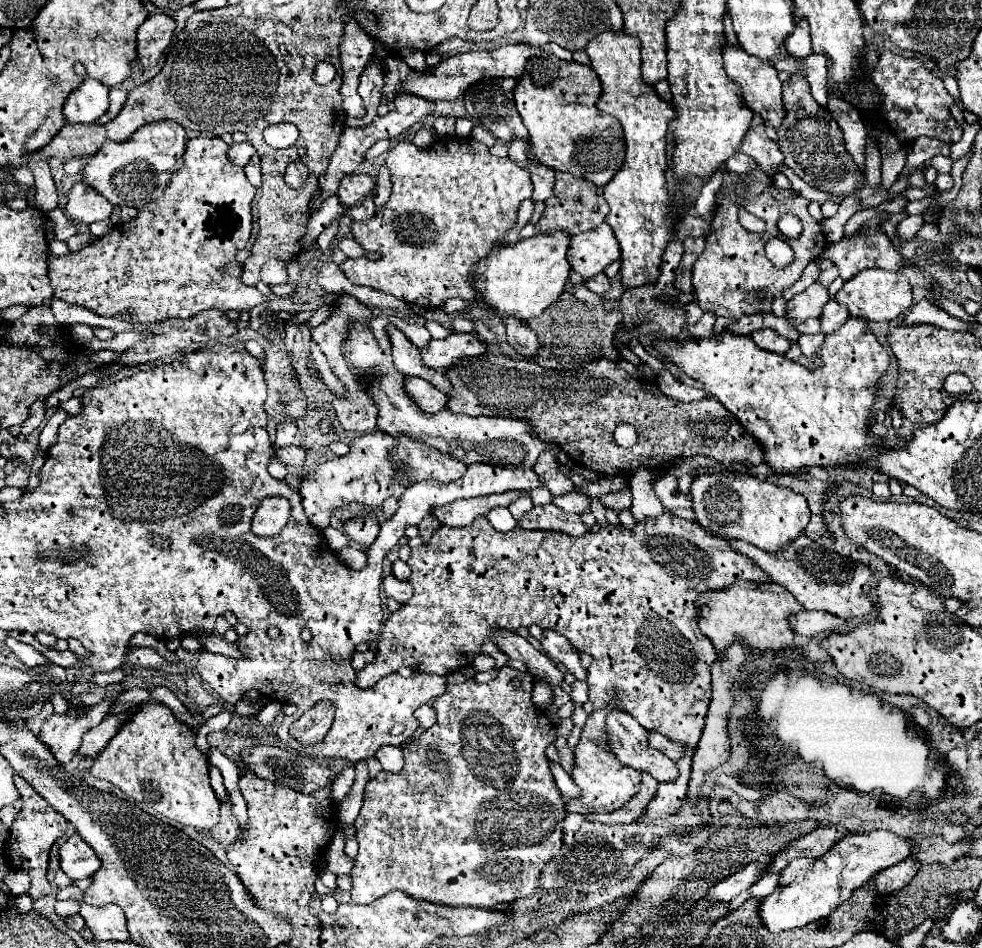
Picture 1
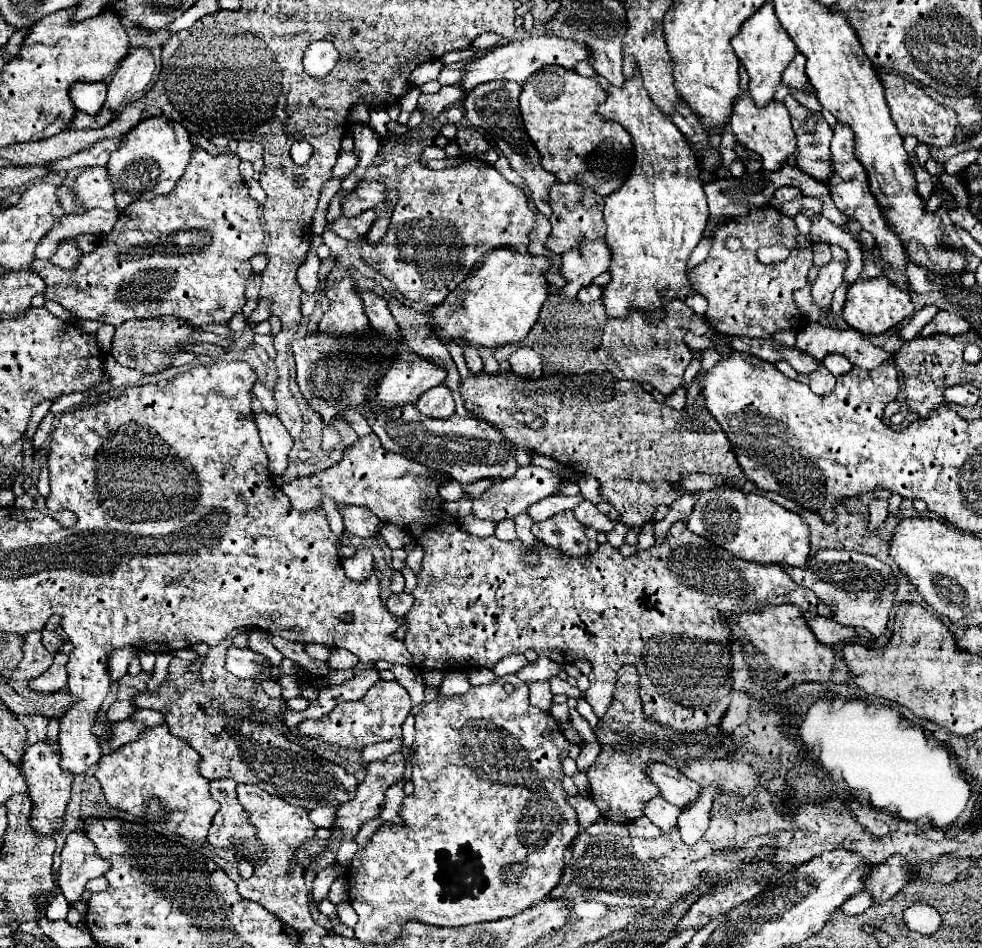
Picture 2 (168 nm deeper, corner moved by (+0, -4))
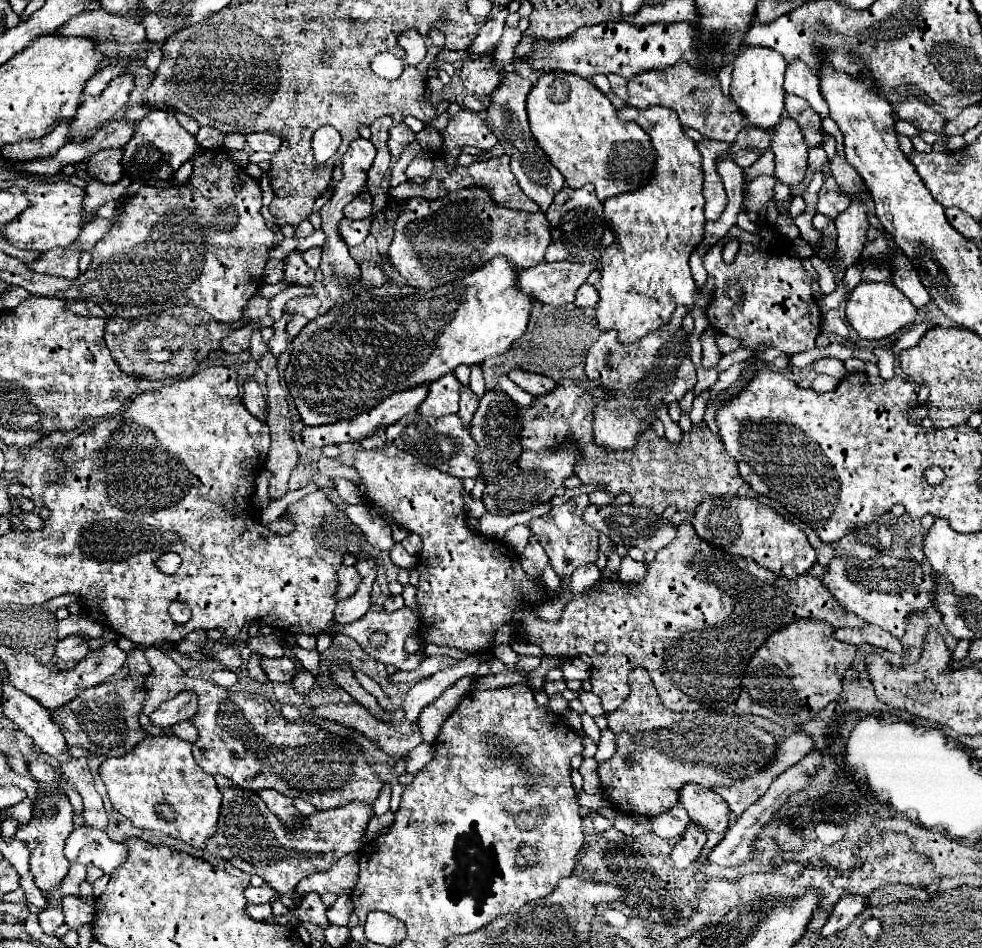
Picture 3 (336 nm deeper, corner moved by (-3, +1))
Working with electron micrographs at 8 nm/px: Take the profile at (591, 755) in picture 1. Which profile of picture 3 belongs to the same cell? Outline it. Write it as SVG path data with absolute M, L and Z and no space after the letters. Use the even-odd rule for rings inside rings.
M642 668L630 672L630 688L632 690L626 702L618 710L606 714L608 728L614 732L618 742L618 752L614 758L598 766L602 788L608 796L614 798L618 810L626 814L642 814L652 818L674 808L678 804L678 792L688 782L714 790L714 786L730 786L730 782L736 782L738 778L748 778L750 774L764 770L772 762L772 756L778 748L776 738L764 728L758 728L752 722L748 722L744 716L724 714L718 710L698 710L690 714L670 712L662 706L648 672ZM624 756L632 756L634 766L626 766Z

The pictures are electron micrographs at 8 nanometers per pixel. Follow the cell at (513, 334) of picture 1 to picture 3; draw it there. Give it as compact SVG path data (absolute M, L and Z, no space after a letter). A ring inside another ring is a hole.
M512 370L510 374L510 380L514 384L518 384L522 390L526 390L528 394L532 394L534 398L542 396L542 394L548 394L550 390L554 390L554 380L548 378L548 376L540 376L540 374L530 374L530 372L524 372L524 370Z

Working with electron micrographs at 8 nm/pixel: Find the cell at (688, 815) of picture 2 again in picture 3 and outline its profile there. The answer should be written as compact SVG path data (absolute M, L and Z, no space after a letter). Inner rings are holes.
M690 824L686 834L682 836L682 840L678 840L670 852L674 868L682 870L682 868L690 866L700 856L704 844L706 844L706 834L696 824Z

